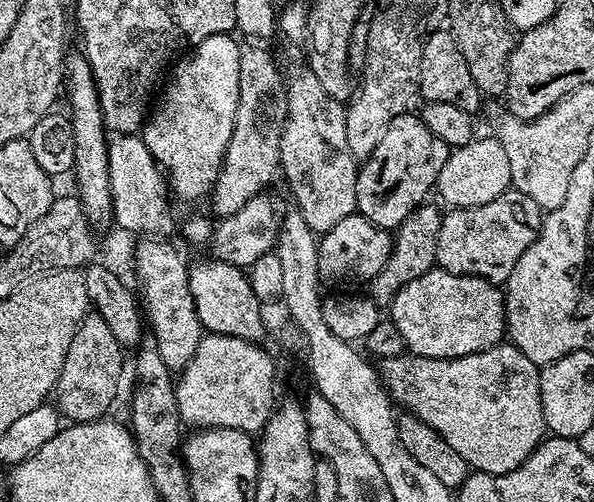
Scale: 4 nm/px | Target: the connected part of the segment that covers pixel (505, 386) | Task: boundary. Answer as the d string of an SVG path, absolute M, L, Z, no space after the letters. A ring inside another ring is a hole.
M503 342L494 348L461 356L455 360L437 360L436 358L413 354L403 354L391 360L383 360L380 364L380 381L385 394L387 392L409 415L420 418L420 422L426 422L428 426L432 426L432 430L436 430L436 434L440 434L440 438L444 438L444 442L448 442L448 446L452 446L452 450L456 450L456 454L460 454L460 458L464 458L464 462L468 462L473 471L487 472L488 474L508 474L508 470L516 470L516 466L523 464L532 455L535 448L542 443L544 433L547 431L542 413L542 403L540 402L539 371L539 365L533 364L528 358L524 358L524 354L520 354L518 347L509 342Z

